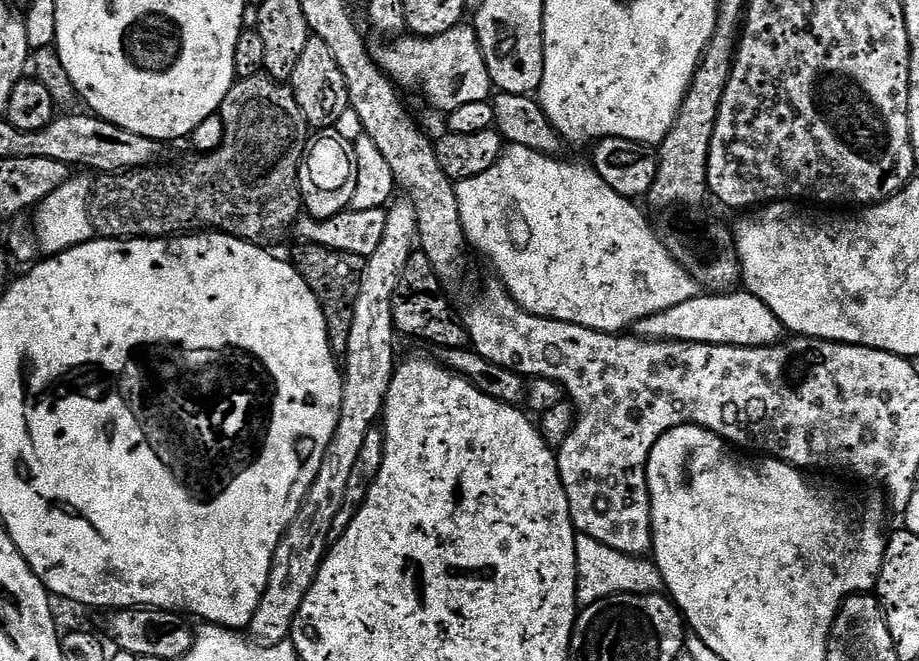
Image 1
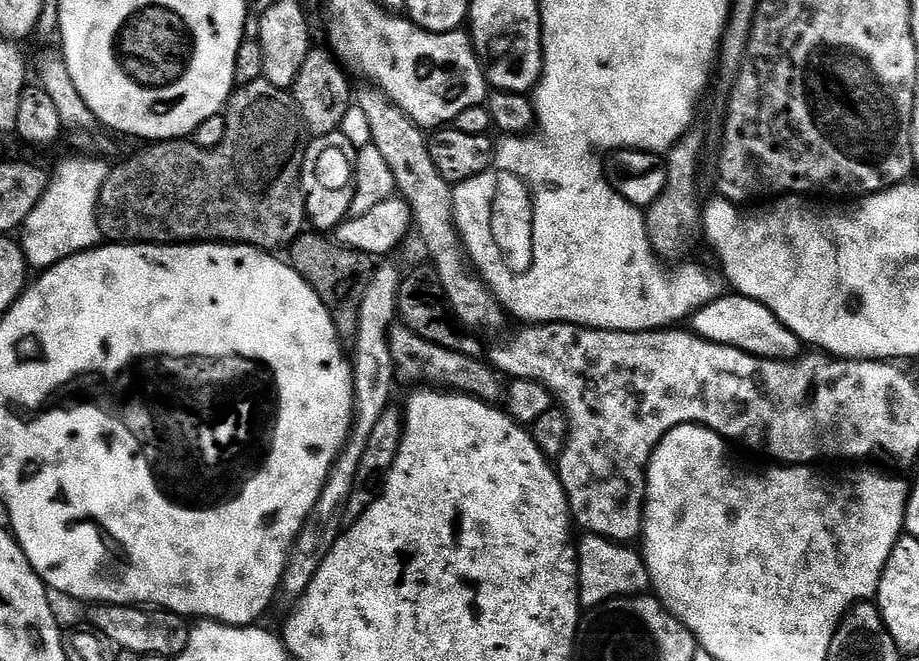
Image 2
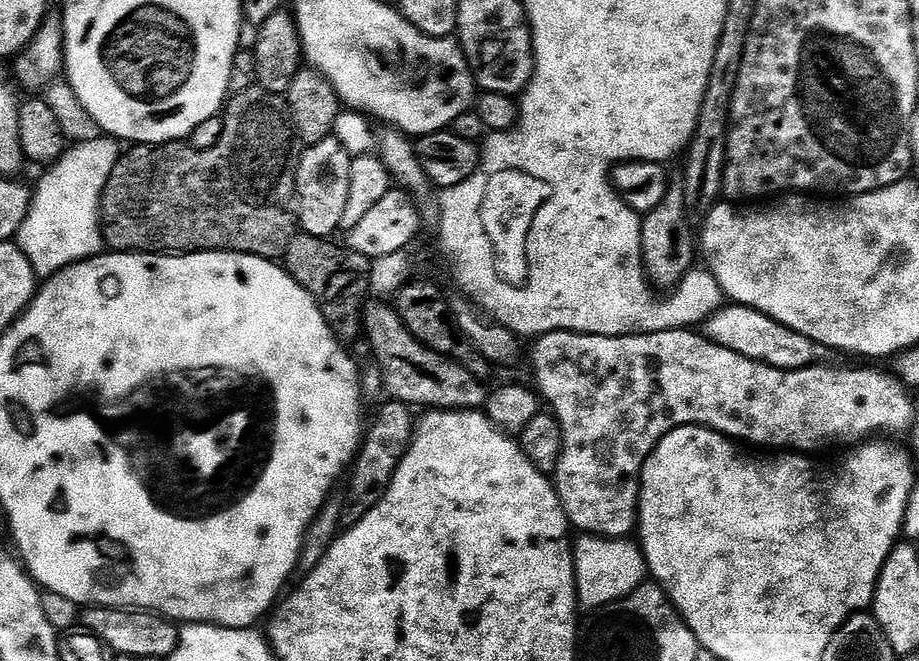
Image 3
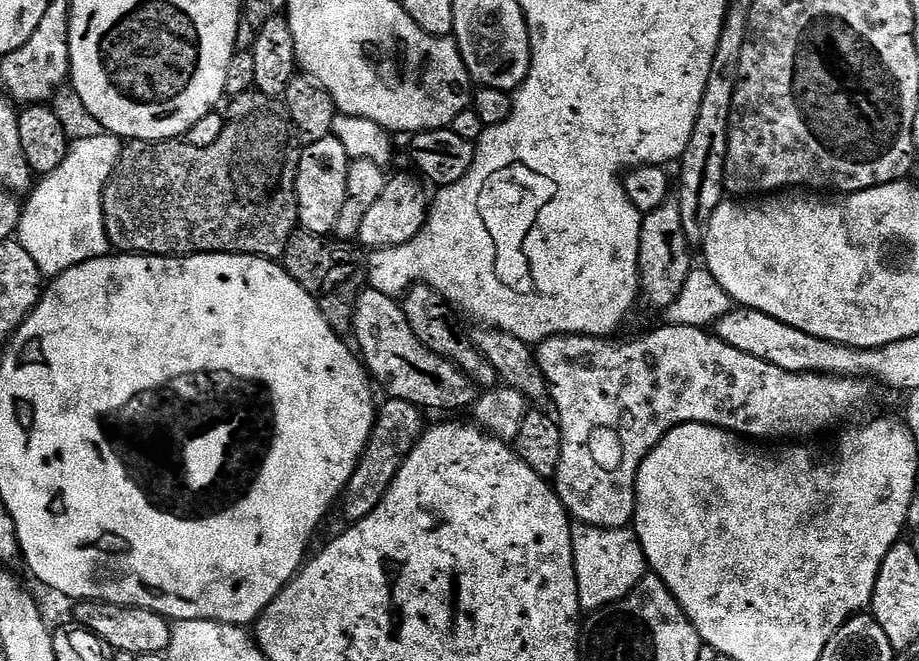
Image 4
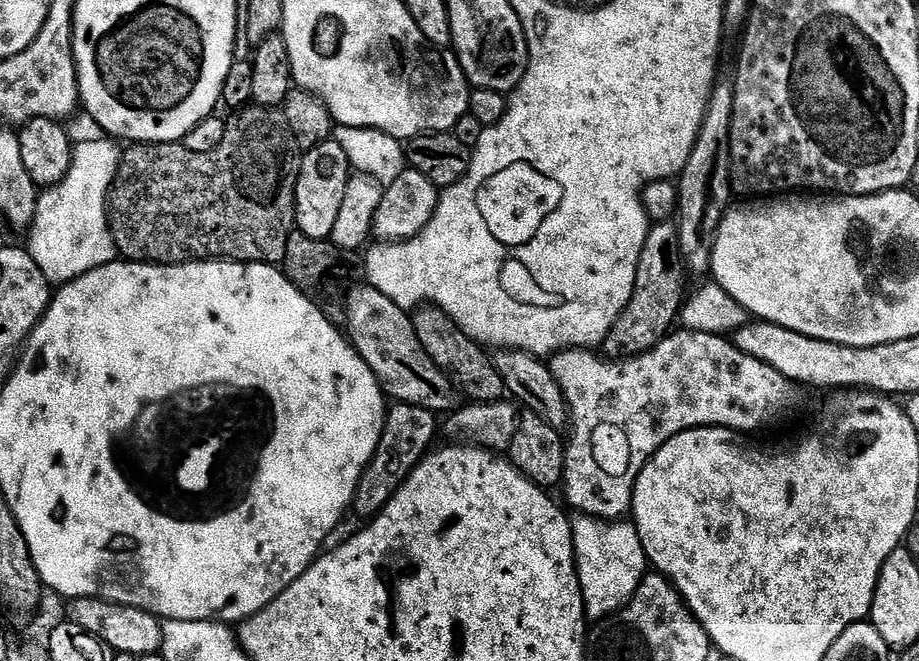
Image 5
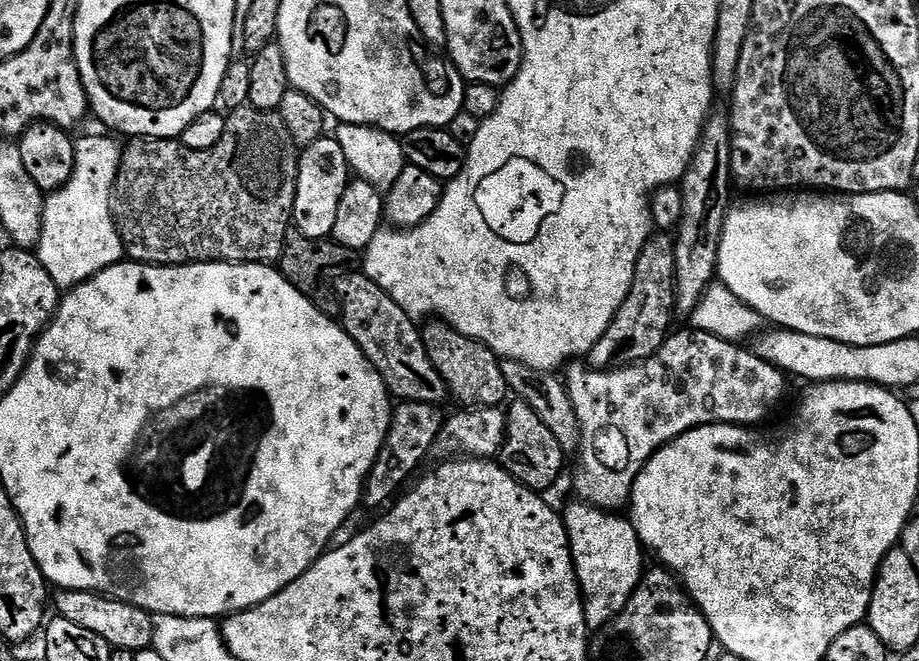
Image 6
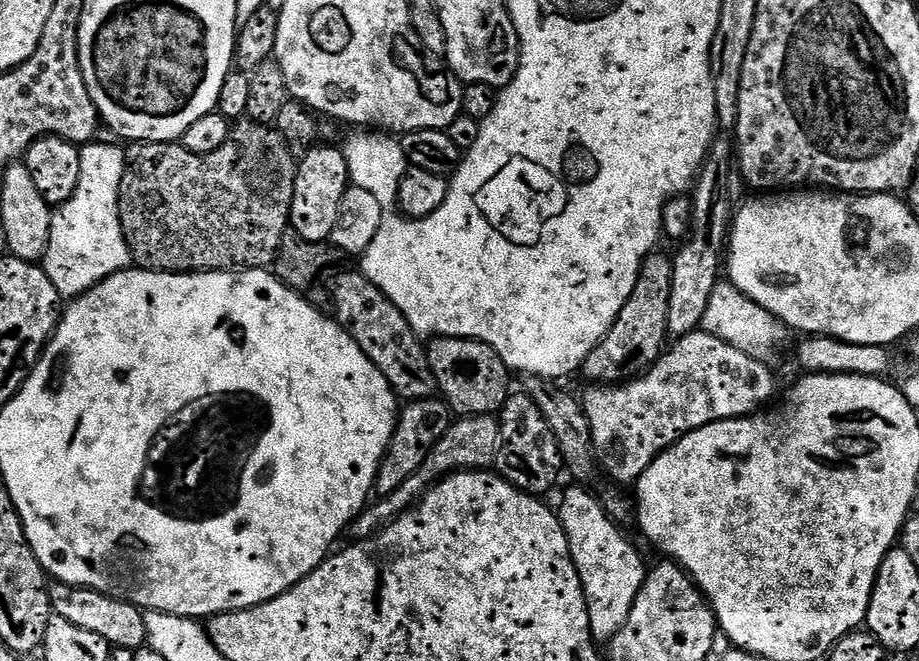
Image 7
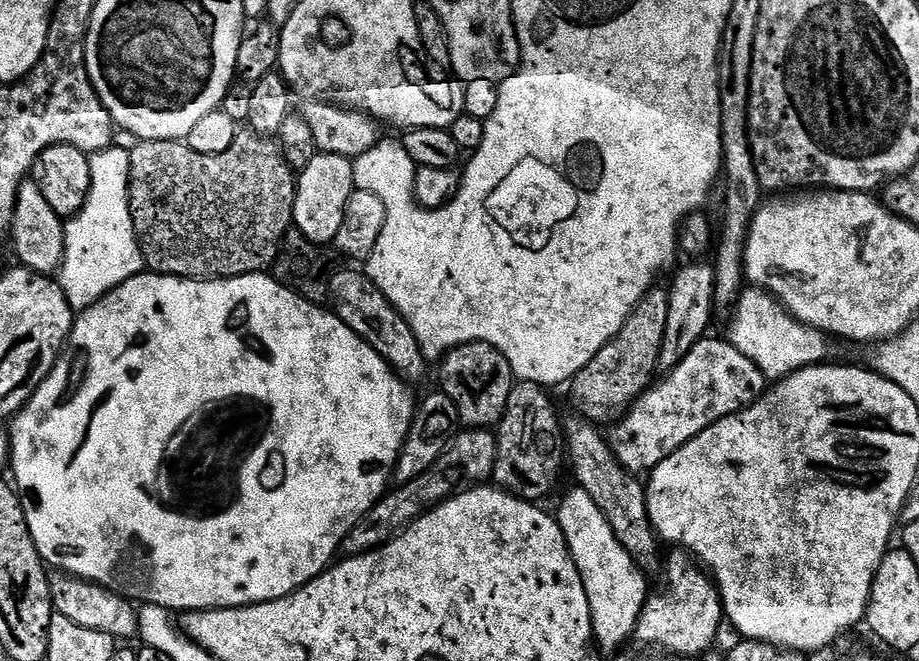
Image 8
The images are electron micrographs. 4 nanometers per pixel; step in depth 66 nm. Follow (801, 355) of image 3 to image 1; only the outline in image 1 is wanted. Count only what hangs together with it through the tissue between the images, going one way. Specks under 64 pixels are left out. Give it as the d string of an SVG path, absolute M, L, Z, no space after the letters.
M733 290L723 294L698 294L695 299L682 302L682 306L670 306L670 310L662 310L653 316L647 316L634 326L637 337L645 340L667 340L686 344L729 344L735 348L770 348L779 345L782 340L782 325L778 317L759 300L746 290Z

